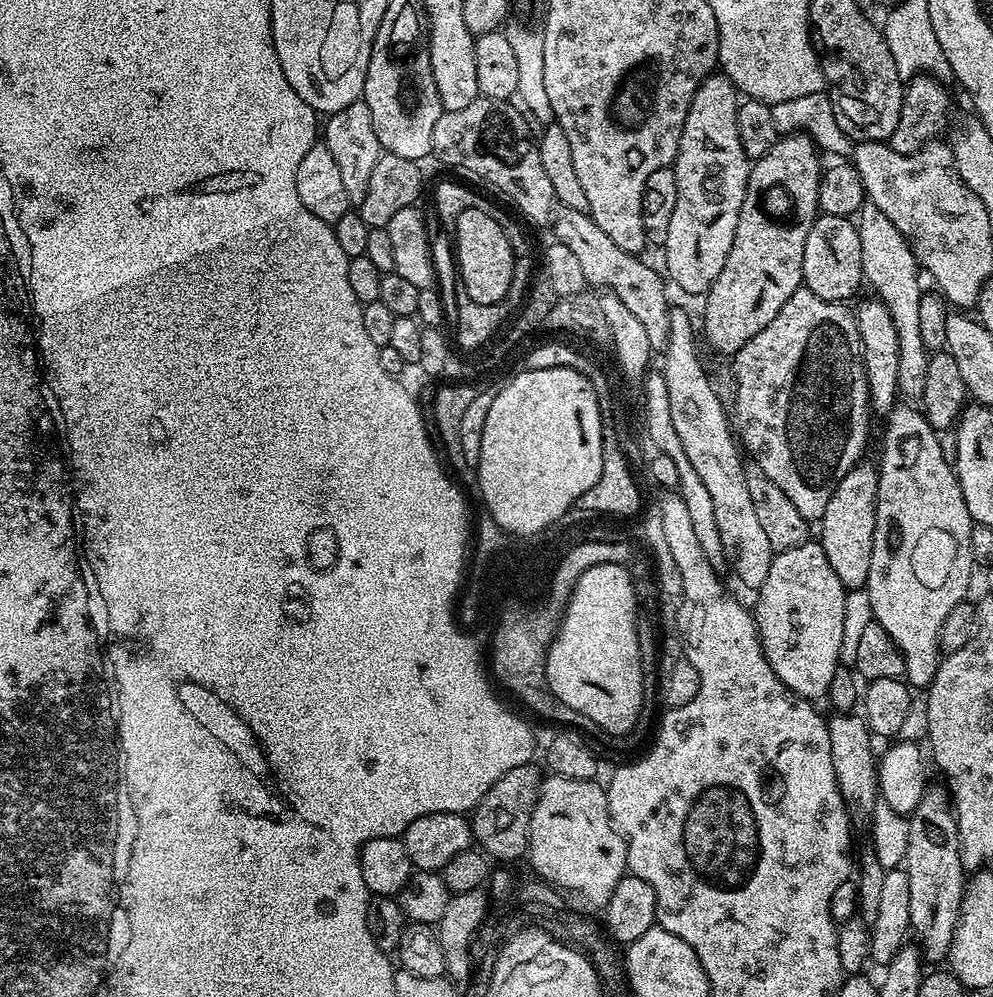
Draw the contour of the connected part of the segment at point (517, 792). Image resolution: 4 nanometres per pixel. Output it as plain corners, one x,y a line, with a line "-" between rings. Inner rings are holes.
529,762
522,766
514,766
490,790
486,790
475,808
470,813
472,839
493,861
516,860
528,851
528,831
530,818
536,805
536,796
540,793
542,772

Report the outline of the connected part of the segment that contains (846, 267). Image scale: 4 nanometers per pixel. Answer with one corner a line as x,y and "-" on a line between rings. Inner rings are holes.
817,215
814,226
810,226
810,234
806,234
806,254
802,254
803,287
809,288
818,298
848,302
848,299
859,290
864,280
862,270
862,242
855,223
846,216

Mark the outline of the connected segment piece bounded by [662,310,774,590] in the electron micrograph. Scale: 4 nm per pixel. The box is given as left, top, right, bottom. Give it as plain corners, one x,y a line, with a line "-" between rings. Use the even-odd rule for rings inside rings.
670,311
670,338
662,359
674,430
678,430
678,438
682,438
686,455
714,502
714,518
718,521
718,534
722,534
727,567
732,567
733,574
746,587
758,590
766,582
766,574
770,574
774,553
762,525
758,523
758,513
754,510
750,486
744,473
746,464
740,461
742,448
730,427
726,404
724,408
711,378
704,373
704,364
696,353
696,340
692,337
692,320
684,312

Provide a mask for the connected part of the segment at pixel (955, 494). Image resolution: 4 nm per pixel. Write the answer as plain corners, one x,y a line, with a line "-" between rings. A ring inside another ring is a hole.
908,402
897,403
891,412
887,413
886,420
889,420
888,429
884,432
884,445
880,448
880,460
878,459
878,498
876,499
876,525
874,526
874,554
870,558
870,574
866,591
870,594
870,606
872,607
873,621
896,643
896,648
900,651
899,659
902,661
902,672
907,683
913,689
924,690
931,684
936,666
942,659
940,650
940,631
942,622
946,622
946,614
954,610
966,599
968,593
968,583
972,580
972,551
970,550
970,530
973,526
973,518
968,513
968,507
962,494
960,480
956,477
956,469
946,462
942,456
942,447
939,446
940,437
930,426
930,422
924,417
923,411
919,407

